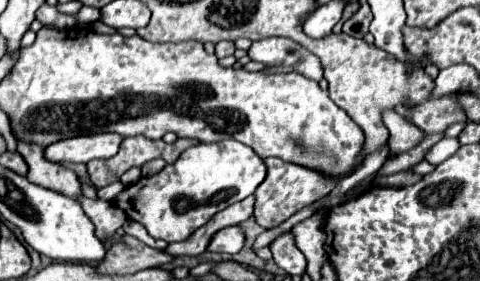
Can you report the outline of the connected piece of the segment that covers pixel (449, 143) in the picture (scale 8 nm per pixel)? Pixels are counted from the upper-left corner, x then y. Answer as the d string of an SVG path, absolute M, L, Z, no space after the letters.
M442 138L442 140L440 140L438 144L434 144L432 150L428 152L428 162L434 164L434 166L438 166L438 164L442 164L446 158L450 158L458 148L460 148L460 144L458 144L456 138Z

